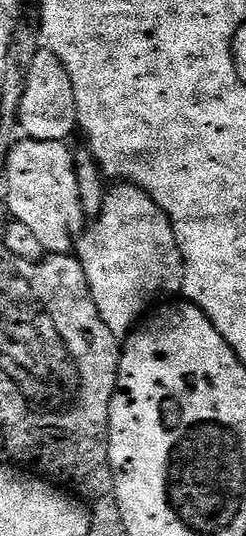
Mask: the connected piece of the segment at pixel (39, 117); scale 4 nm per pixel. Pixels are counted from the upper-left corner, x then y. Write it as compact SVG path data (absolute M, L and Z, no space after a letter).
M49 50L38 51L33 57L33 65L29 65L21 105L17 112L18 123L26 138L37 141L62 143L70 140L71 134L76 134L73 81L69 81L69 73L65 73L65 65L61 65L61 61Z

